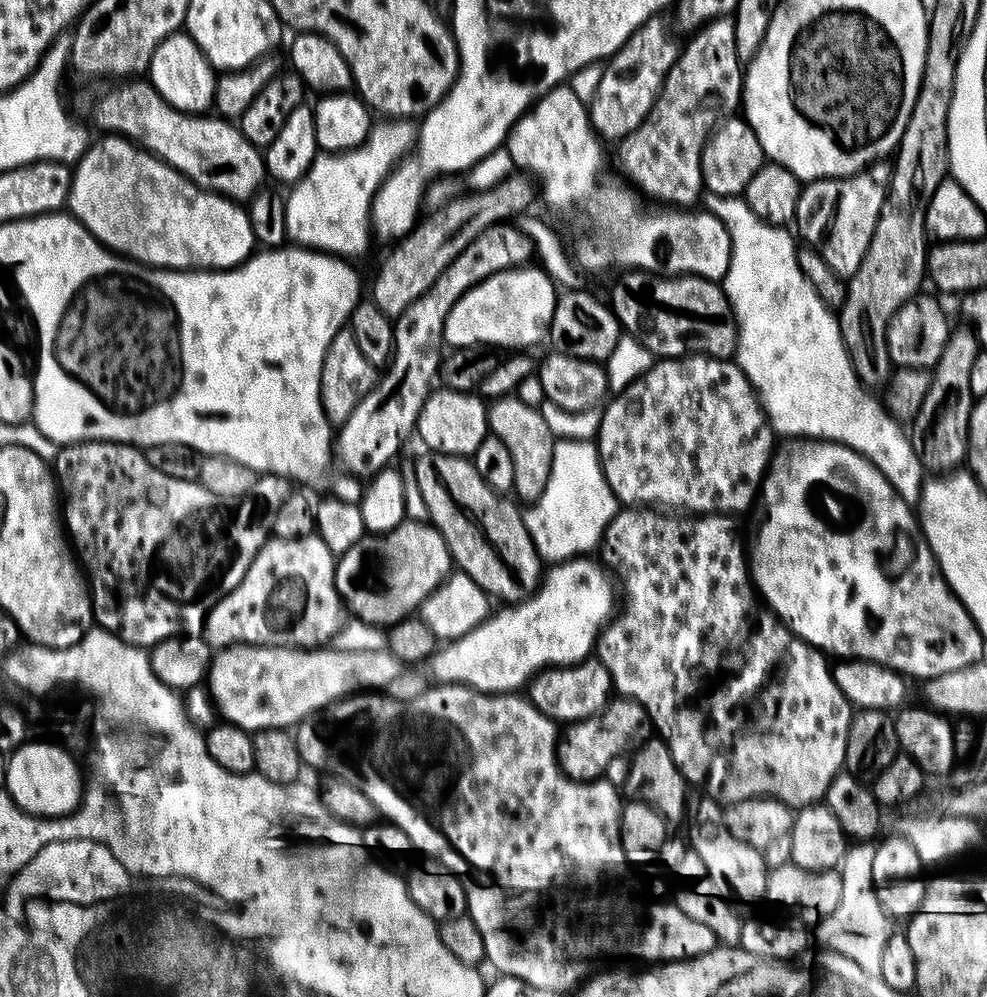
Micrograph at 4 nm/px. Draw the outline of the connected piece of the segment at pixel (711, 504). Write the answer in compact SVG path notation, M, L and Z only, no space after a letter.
M686 356L683 358L664 358L659 362L653 363L644 375L639 376L637 380L628 385L623 392L613 395L613 400L607 401L608 409L604 412L604 417L600 420L600 440L598 439L598 447L600 450L600 468L604 471L610 490L615 494L617 501L624 506L659 506L664 510L683 510L688 514L737 514L736 512L744 512L752 504L752 499L757 499L758 489L762 484L762 477L765 475L766 469L769 467L768 455L771 454L772 448L768 444L760 444L759 436L763 434L764 428L766 432L766 424L762 416L762 405L758 399L757 393L754 391L752 384L749 382L747 376L744 375L743 370L740 369L739 364L733 362L728 358L713 358L711 356Z

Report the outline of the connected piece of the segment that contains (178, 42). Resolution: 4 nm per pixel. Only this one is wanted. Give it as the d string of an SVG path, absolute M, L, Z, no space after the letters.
M173 34L165 38L154 50L152 61L148 64L146 73L147 79L152 79L152 84L156 87L155 95L163 100L169 109L177 108L175 111L180 114L204 114L207 108L213 107L218 96L218 76L203 52L195 44L191 36L187 34Z

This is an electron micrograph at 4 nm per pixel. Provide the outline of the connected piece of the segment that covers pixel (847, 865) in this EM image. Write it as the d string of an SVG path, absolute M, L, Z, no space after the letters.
M858 842L851 845L840 864L842 870L842 890L833 907L832 912L827 915L823 921L820 930L822 930L822 938L828 942L827 947L831 951L846 956L859 964L866 971L874 972L883 965L884 951L888 947L890 940L890 922L877 898L873 893L876 890L873 881L873 860L876 857L876 848L868 842Z

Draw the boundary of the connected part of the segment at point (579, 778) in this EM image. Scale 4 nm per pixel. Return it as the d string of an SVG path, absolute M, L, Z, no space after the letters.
M631 698L613 699L601 713L600 717L577 721L564 735L557 745L557 761L569 779L577 782L592 782L592 779L605 773L611 760L625 755L629 749L635 749L647 733L648 716L640 705Z

